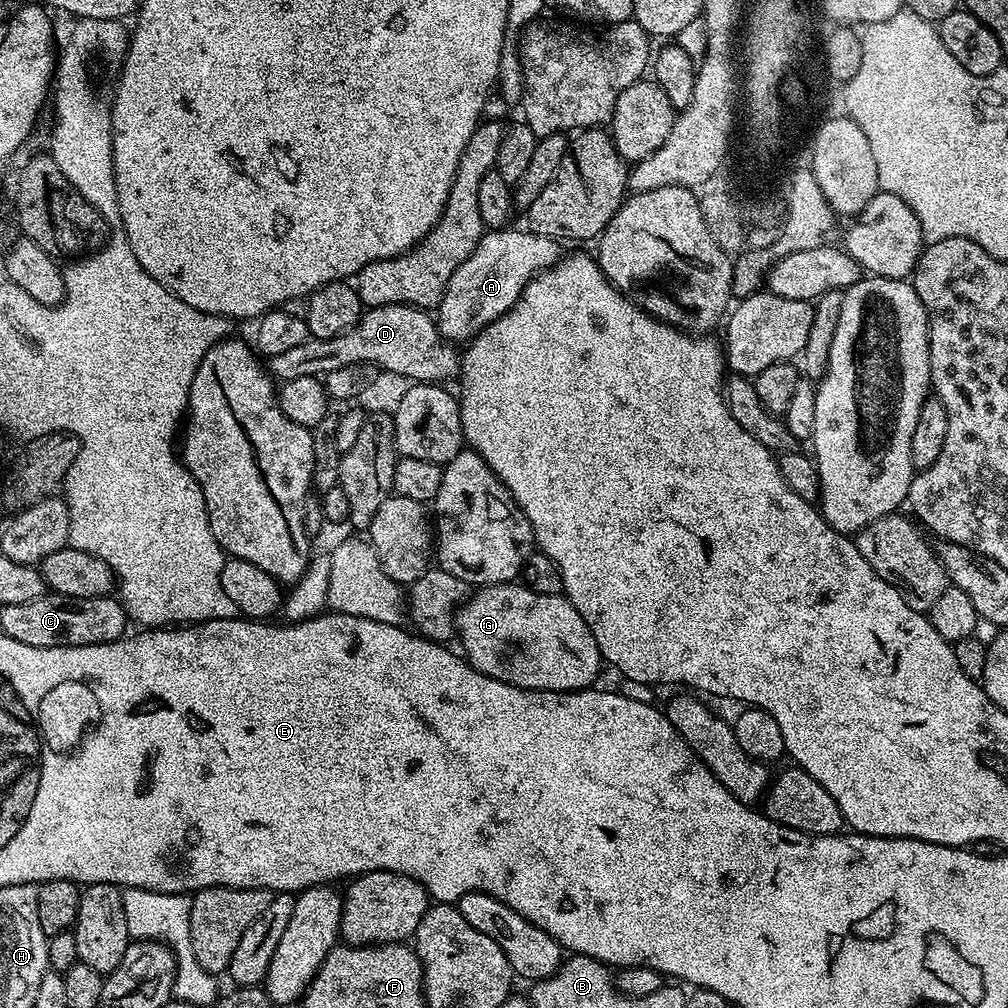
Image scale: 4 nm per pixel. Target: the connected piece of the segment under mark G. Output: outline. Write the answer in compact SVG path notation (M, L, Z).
M523 582L477 587L456 611L456 630L468 663L482 674L498 678L498 682L506 682L515 688L533 688L535 692L574 692L597 683L596 675L602 665L600 647L582 614L574 610L563 594L538 594Z

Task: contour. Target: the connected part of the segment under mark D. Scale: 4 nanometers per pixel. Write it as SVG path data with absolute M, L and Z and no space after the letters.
M387 304L377 308L368 308L361 311L360 320L350 330L338 334L334 338L310 338L301 342L291 350L282 354L274 354L267 361L266 367L277 381L283 382L290 378L303 376L320 376L330 370L338 370L338 366L347 364L374 364L377 369L393 372L396 376L405 376L408 382L448 382L460 370L460 356L455 352L453 345L445 341L436 329L436 321L425 309L416 308L412 304Z

